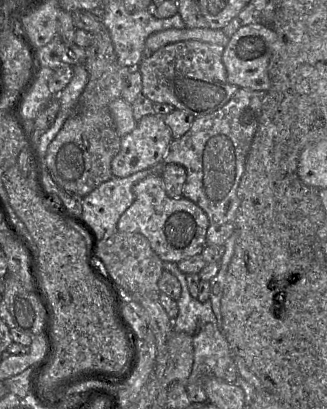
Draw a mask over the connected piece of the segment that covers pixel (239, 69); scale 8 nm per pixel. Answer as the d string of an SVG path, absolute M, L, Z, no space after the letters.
M252 23L240 27L229 38L222 54L228 82L239 89L267 92L270 88L268 66L275 40L276 34L271 26Z

